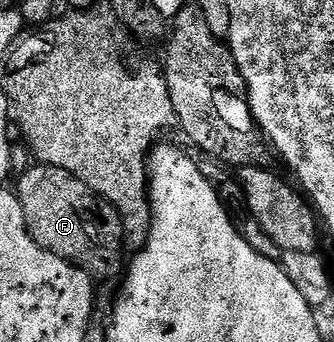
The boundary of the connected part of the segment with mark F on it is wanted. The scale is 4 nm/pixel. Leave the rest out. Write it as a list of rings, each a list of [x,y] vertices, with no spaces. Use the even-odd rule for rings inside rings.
[[[48,164],[32,165],[18,180],[17,195],[25,226],[37,246],[80,268],[96,281],[111,280],[124,271],[123,220],[108,200],[100,200],[73,174]]]

